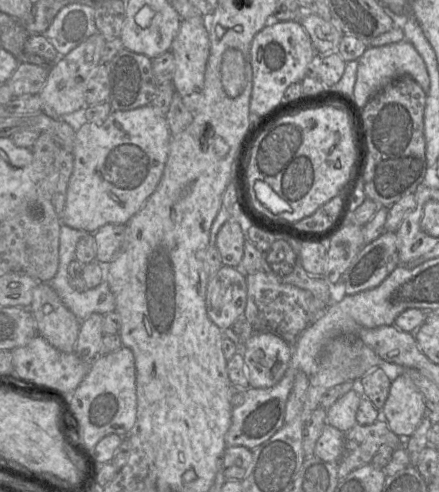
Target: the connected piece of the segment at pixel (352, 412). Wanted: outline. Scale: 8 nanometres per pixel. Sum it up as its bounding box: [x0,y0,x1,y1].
[326,388,362,433]

